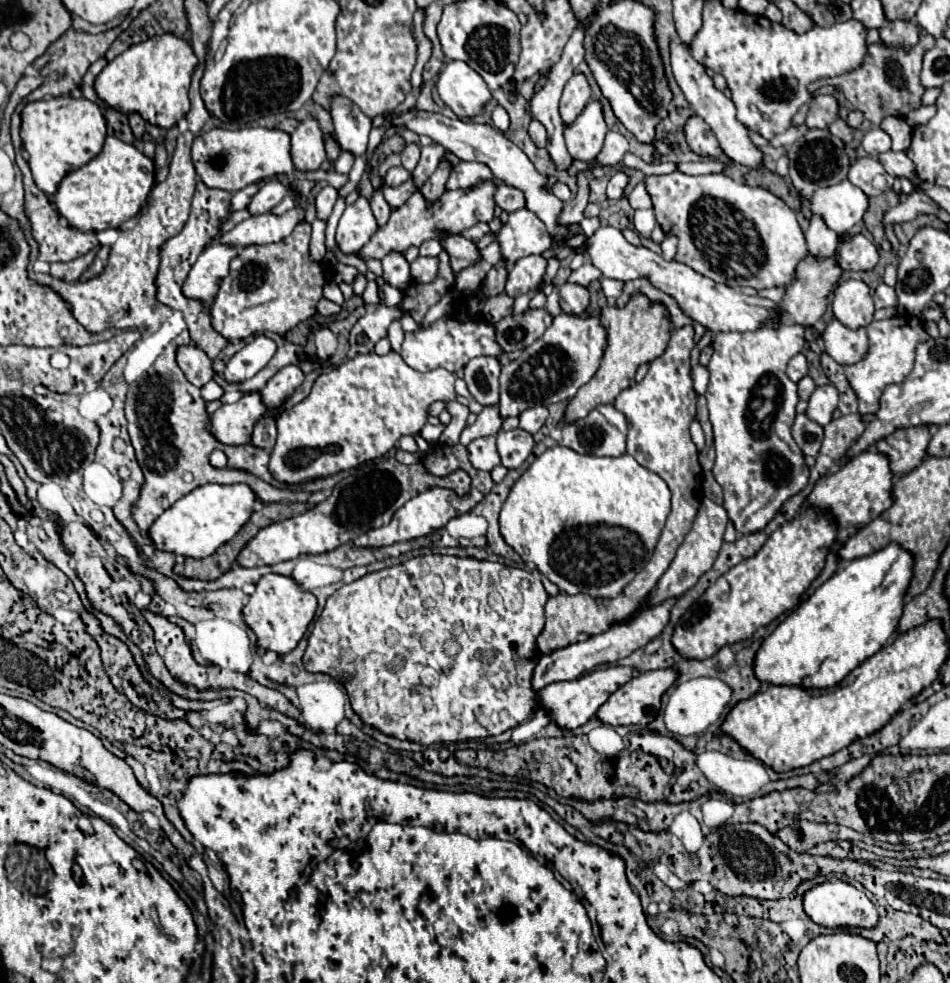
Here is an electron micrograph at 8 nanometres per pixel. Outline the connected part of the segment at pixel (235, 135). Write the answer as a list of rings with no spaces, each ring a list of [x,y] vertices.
[[[212,128],[196,136],[192,146],[192,162],[208,188],[218,188],[226,192],[238,192],[260,178],[272,174],[292,174],[292,152],[290,152],[290,134],[278,128]]]

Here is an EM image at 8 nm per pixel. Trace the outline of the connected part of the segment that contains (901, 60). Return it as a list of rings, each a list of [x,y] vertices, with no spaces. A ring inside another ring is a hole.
[[[922,32],[920,42],[914,44],[912,48],[908,48],[908,50],[904,50],[900,46],[888,46],[884,42],[870,44],[868,54],[864,58],[864,64],[860,68],[856,68],[856,70],[852,70],[850,74],[844,74],[844,76],[816,80],[816,82],[812,82],[808,86],[808,92],[814,94],[818,88],[828,86],[828,84],[838,86],[844,92],[846,100],[854,108],[864,110],[864,116],[874,126],[878,126],[886,114],[904,118],[904,114],[908,114],[908,110],[920,108],[920,96],[924,94],[924,86],[920,86],[918,74],[920,74],[924,50],[928,50],[932,46],[934,46],[934,38],[930,34],[926,34],[926,32]]]

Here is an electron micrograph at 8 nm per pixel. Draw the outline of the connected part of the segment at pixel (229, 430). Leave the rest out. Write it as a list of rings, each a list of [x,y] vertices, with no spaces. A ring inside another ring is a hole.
[[[252,392],[244,396],[242,400],[234,404],[224,404],[220,410],[212,414],[210,430],[216,434],[216,438],[224,444],[246,444],[252,438],[252,430],[260,418],[266,416],[278,416],[286,410],[286,404],[278,408],[270,408],[264,404],[262,396],[258,392]]]

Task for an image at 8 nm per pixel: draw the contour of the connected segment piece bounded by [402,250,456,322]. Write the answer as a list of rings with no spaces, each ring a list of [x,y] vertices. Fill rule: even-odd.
[[[444,250],[440,252],[438,260],[440,260],[440,266],[438,266],[438,276],[434,282],[428,282],[428,284],[412,282],[404,292],[404,300],[402,300],[404,314],[412,316],[416,322],[420,322],[424,318],[424,314],[428,312],[428,308],[434,306],[454,286],[456,274],[452,272],[448,254]]]

